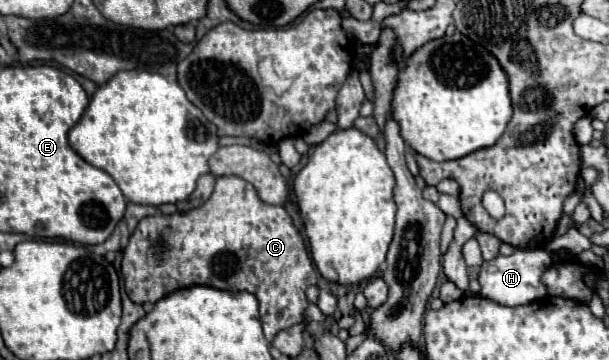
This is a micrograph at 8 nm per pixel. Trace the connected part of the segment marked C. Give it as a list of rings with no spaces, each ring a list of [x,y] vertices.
[[[220,176],[214,184],[212,196],[200,208],[194,208],[190,212],[176,212],[170,216],[156,214],[142,218],[138,228],[130,236],[122,256],[122,276],[126,284],[126,294],[136,304],[156,304],[174,290],[190,286],[210,286],[226,292],[252,292],[260,302],[260,320],[264,336],[270,344],[280,330],[300,324],[308,308],[306,288],[310,284],[316,284],[314,270],[310,266],[312,260],[308,256],[304,238],[300,236],[286,208],[262,202],[254,186],[240,176]]]

